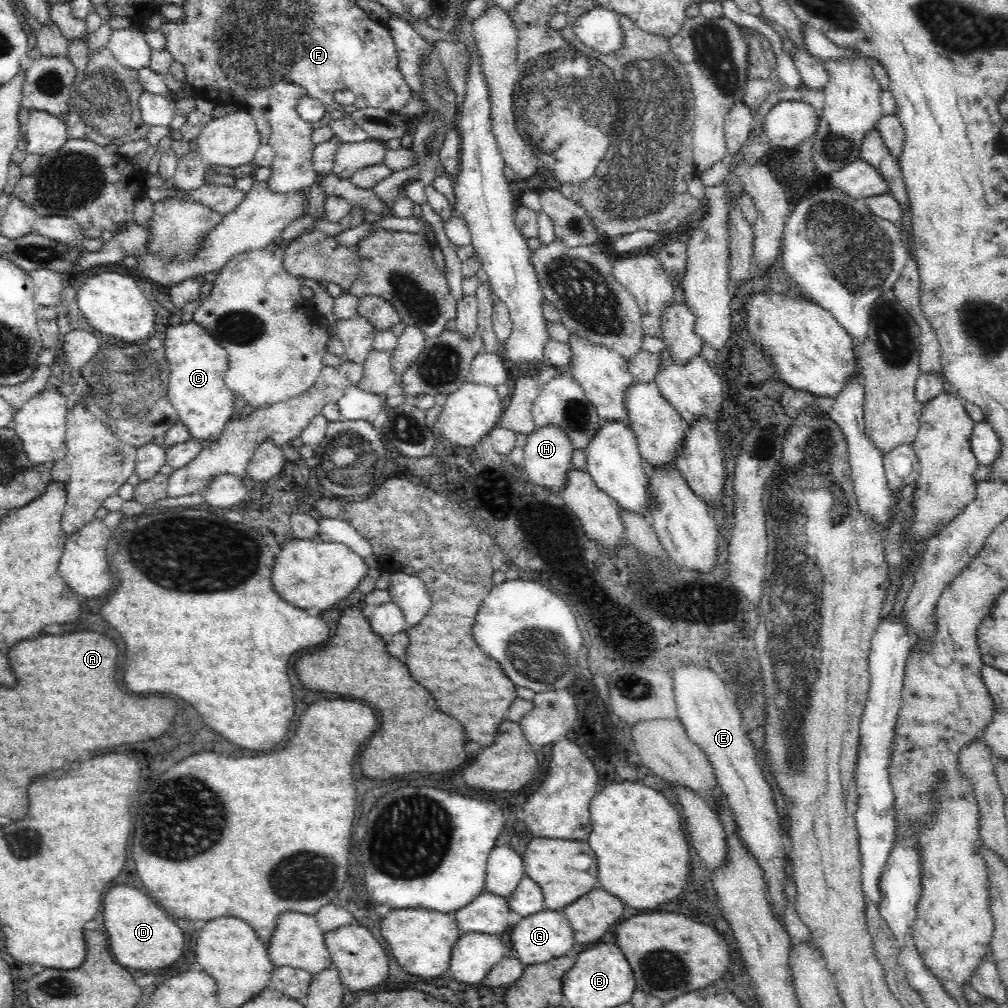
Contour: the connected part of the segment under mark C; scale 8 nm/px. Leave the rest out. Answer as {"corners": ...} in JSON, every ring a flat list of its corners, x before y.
{"corners":[[175,320,175,322,178,322,176,326,170,324,166,330,163,347,169,368,169,401,177,410,179,420,188,429,191,439,215,441,221,435,225,424,233,419,233,393,227,388,224,381,227,370,227,351,222,345,218,345,218,342,197,322,193,320,186,322]]}

